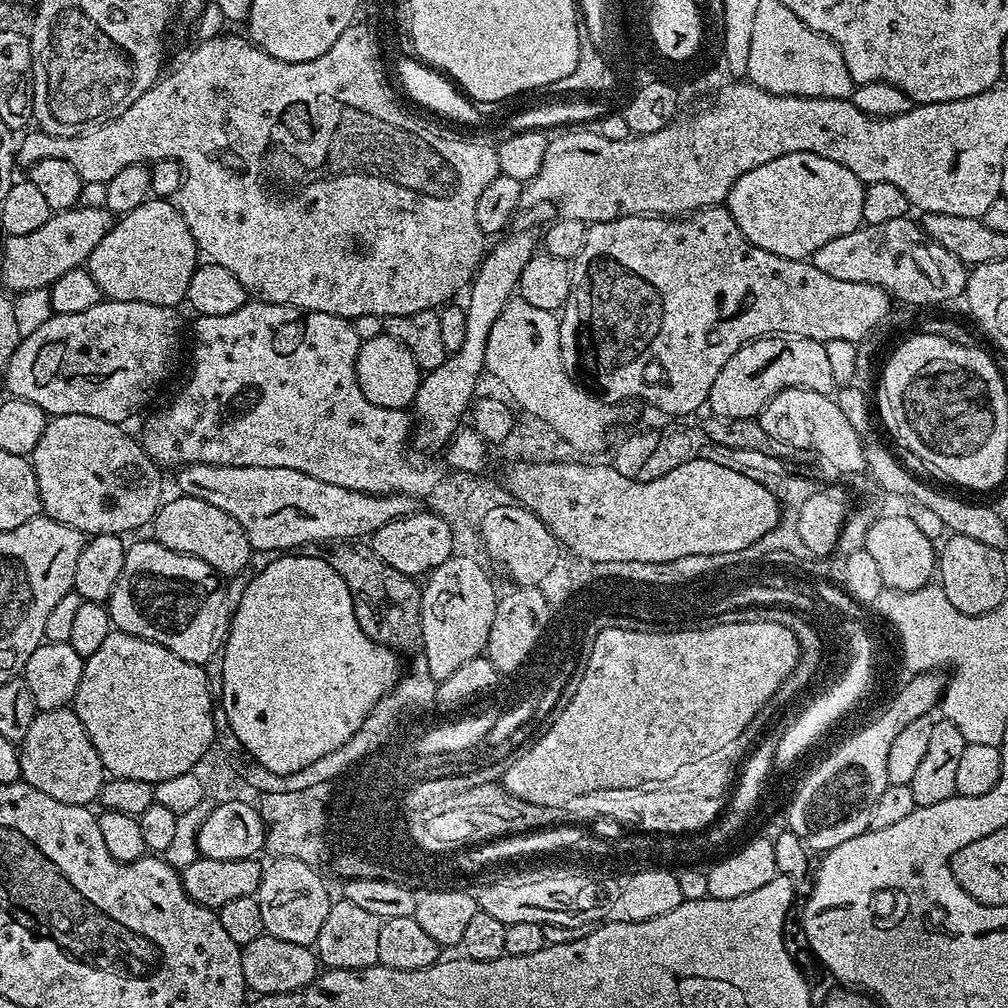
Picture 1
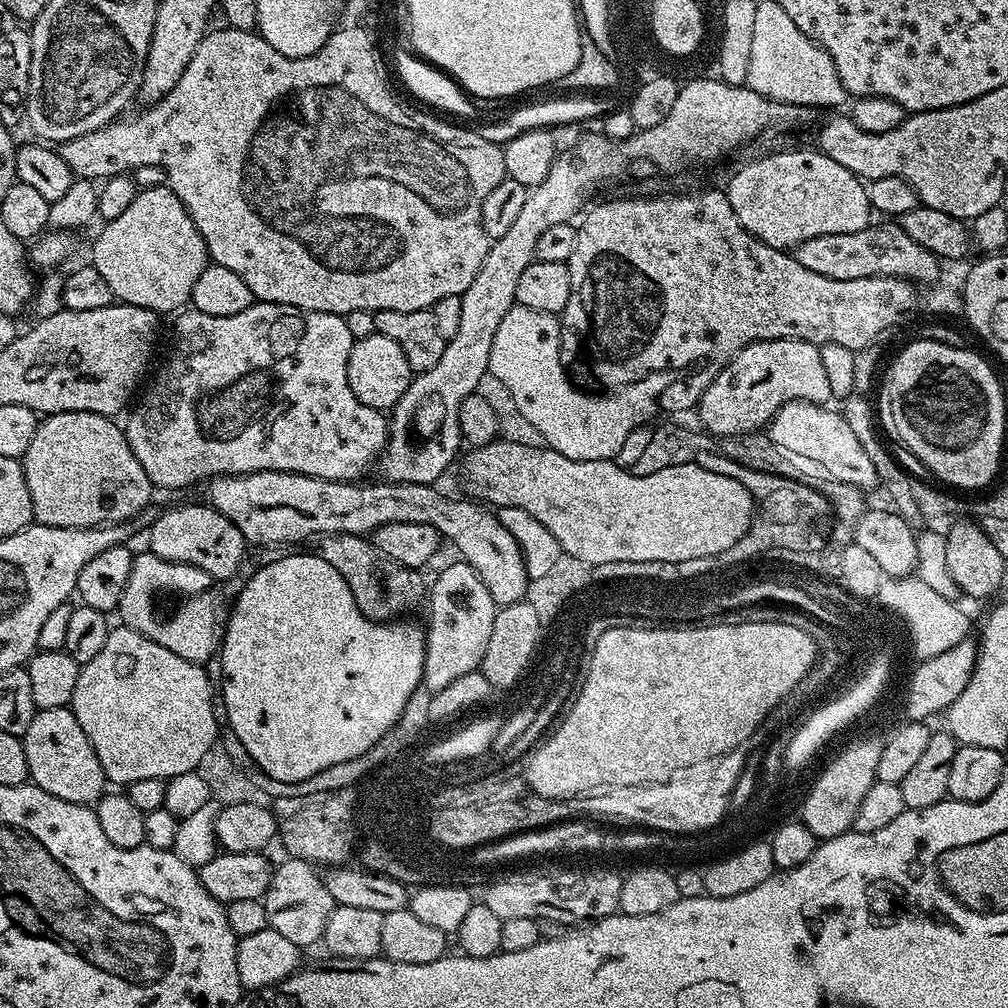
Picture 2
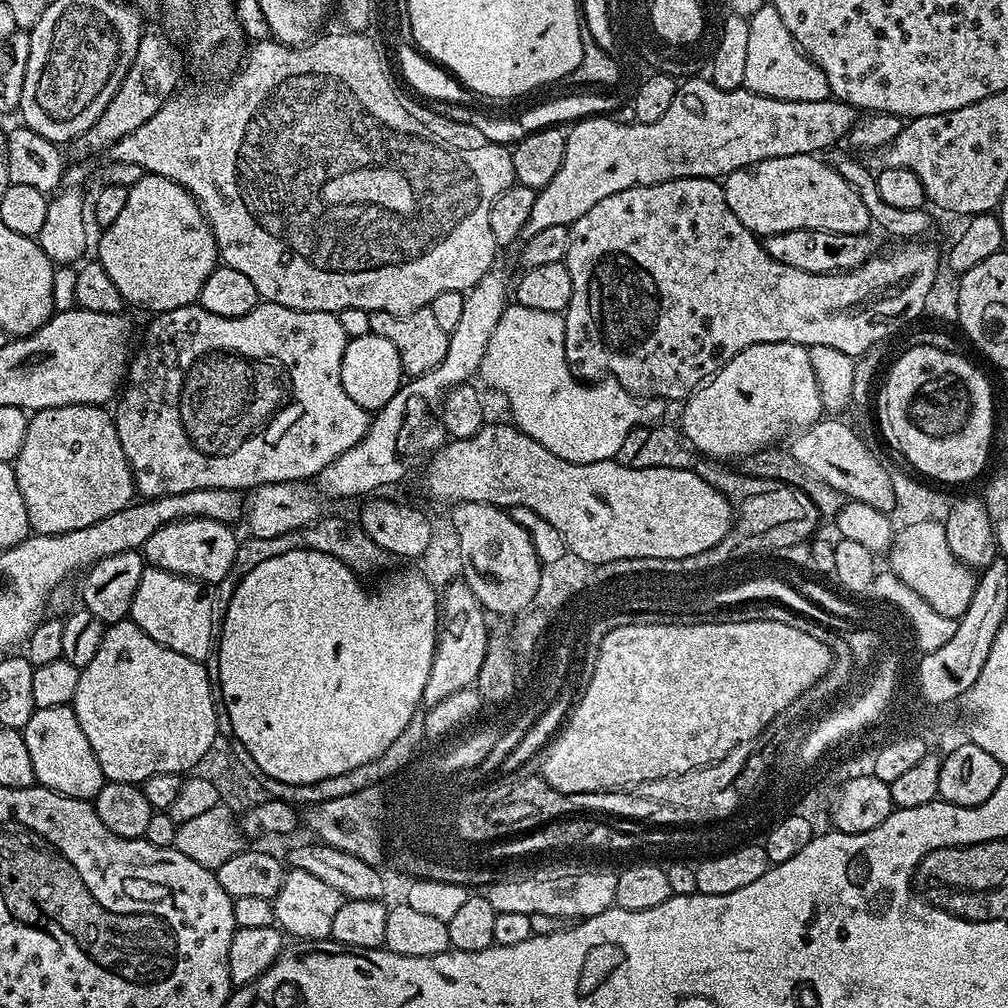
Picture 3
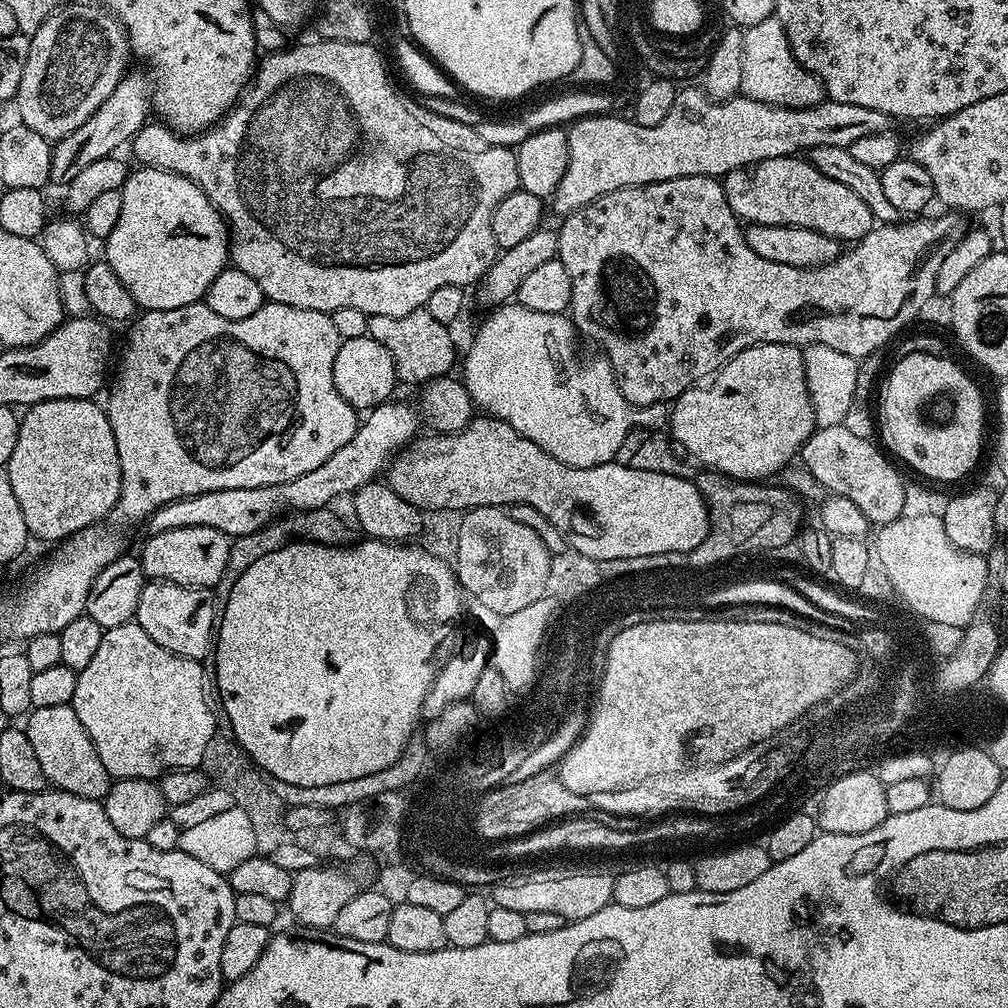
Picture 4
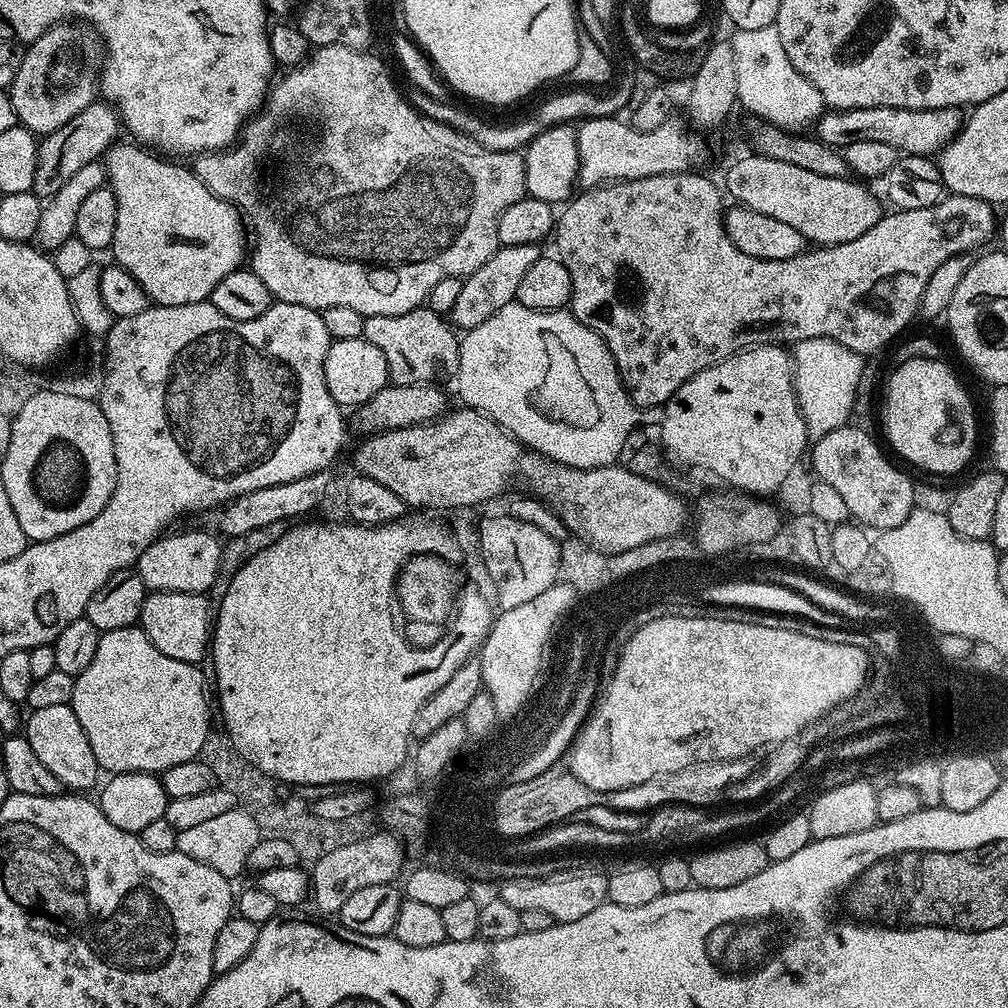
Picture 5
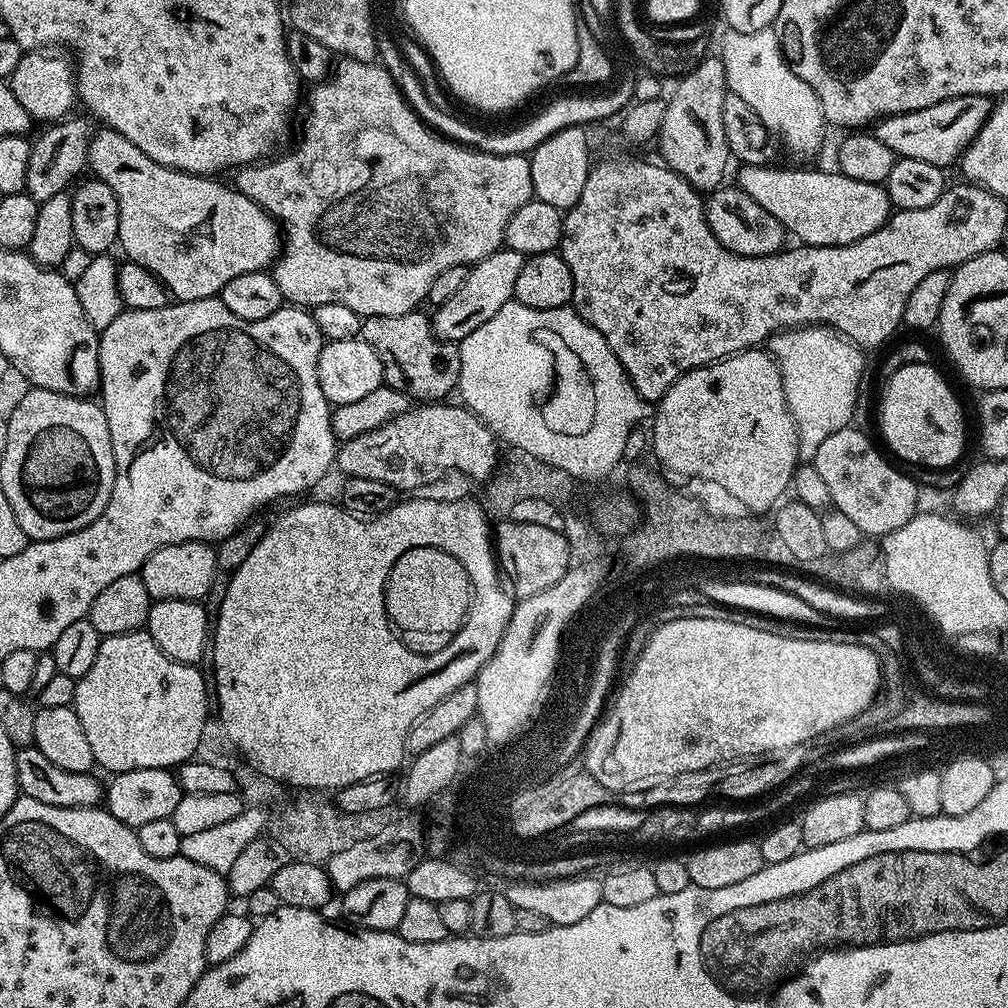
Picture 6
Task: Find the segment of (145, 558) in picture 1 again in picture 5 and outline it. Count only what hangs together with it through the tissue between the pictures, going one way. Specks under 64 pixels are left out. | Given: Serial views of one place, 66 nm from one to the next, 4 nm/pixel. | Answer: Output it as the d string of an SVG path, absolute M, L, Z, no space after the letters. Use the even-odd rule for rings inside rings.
M148 592L142 602L138 624L166 658L199 665L200 659L209 655L210 633L214 627L214 612L208 606L209 597L199 592Z

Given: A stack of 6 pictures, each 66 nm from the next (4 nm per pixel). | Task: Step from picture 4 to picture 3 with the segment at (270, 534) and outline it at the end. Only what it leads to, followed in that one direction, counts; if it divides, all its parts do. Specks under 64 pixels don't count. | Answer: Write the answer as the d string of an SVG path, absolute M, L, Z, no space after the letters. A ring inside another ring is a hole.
M340 516L320 517L315 524L308 524L307 527L298 531L287 531L275 538L258 538L254 535L246 536L237 543L234 563L230 573L222 578L222 582L214 586L215 602L213 607L213 619L218 624L223 623L229 602L233 598L234 590L237 589L243 577L254 570L259 562L266 562L269 558L278 557L279 554L289 553L297 548L316 549L320 553L330 554L338 558L349 569L357 575L366 574L378 569L386 561L386 554L378 547L365 530L355 519L342 518Z

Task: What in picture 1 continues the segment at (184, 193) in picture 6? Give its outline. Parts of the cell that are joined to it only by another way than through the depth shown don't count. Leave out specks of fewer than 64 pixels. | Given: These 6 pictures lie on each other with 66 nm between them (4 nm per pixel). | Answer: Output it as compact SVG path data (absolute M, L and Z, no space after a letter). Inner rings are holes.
M149 198L145 204L130 210L113 223L106 238L94 246L86 267L94 282L98 282L101 293L109 300L150 302L150 306L176 308L185 303L190 278L198 267L196 256L198 257L196 243L179 207L168 198Z

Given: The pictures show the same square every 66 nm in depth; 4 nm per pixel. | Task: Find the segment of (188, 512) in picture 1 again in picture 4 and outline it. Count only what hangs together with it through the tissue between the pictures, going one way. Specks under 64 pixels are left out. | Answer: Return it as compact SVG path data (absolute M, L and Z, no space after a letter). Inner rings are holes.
M182 526L182 530L166 530L166 534L148 536L145 541L138 559L149 581L165 580L187 588L211 589L226 569L232 544L222 530L210 530L210 526Z

